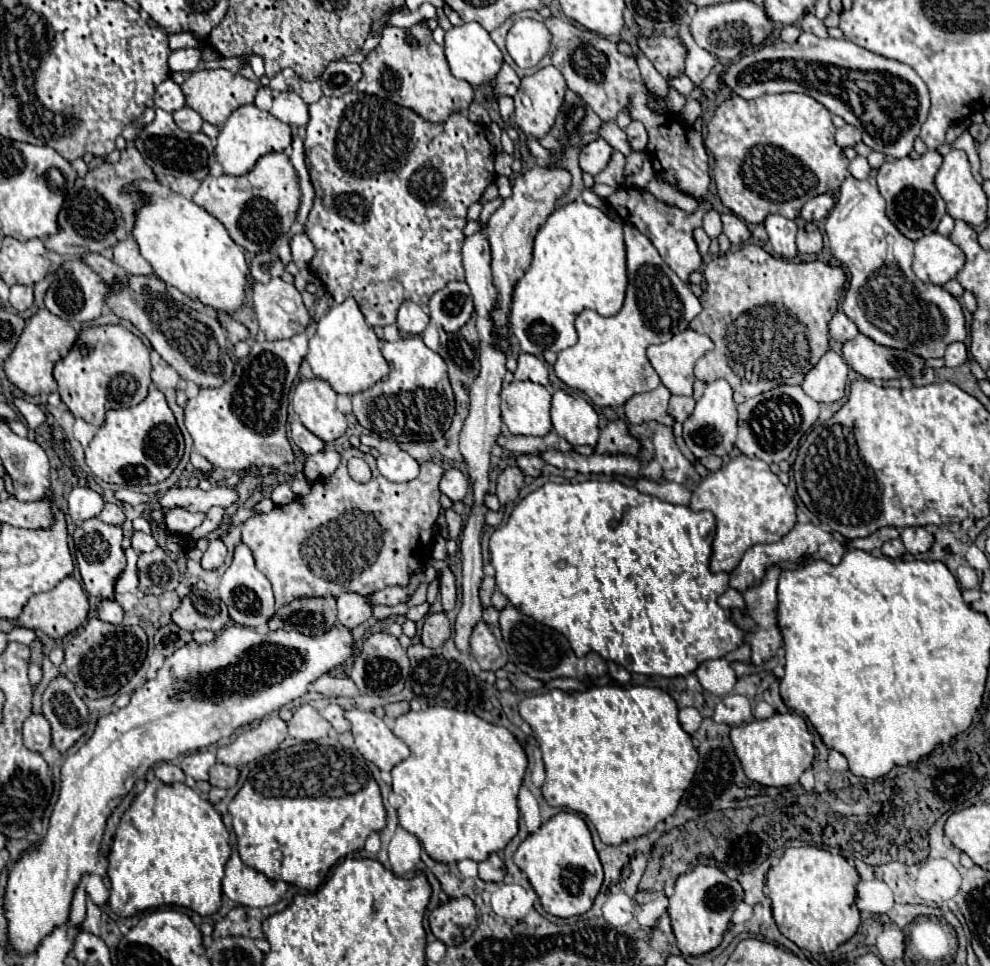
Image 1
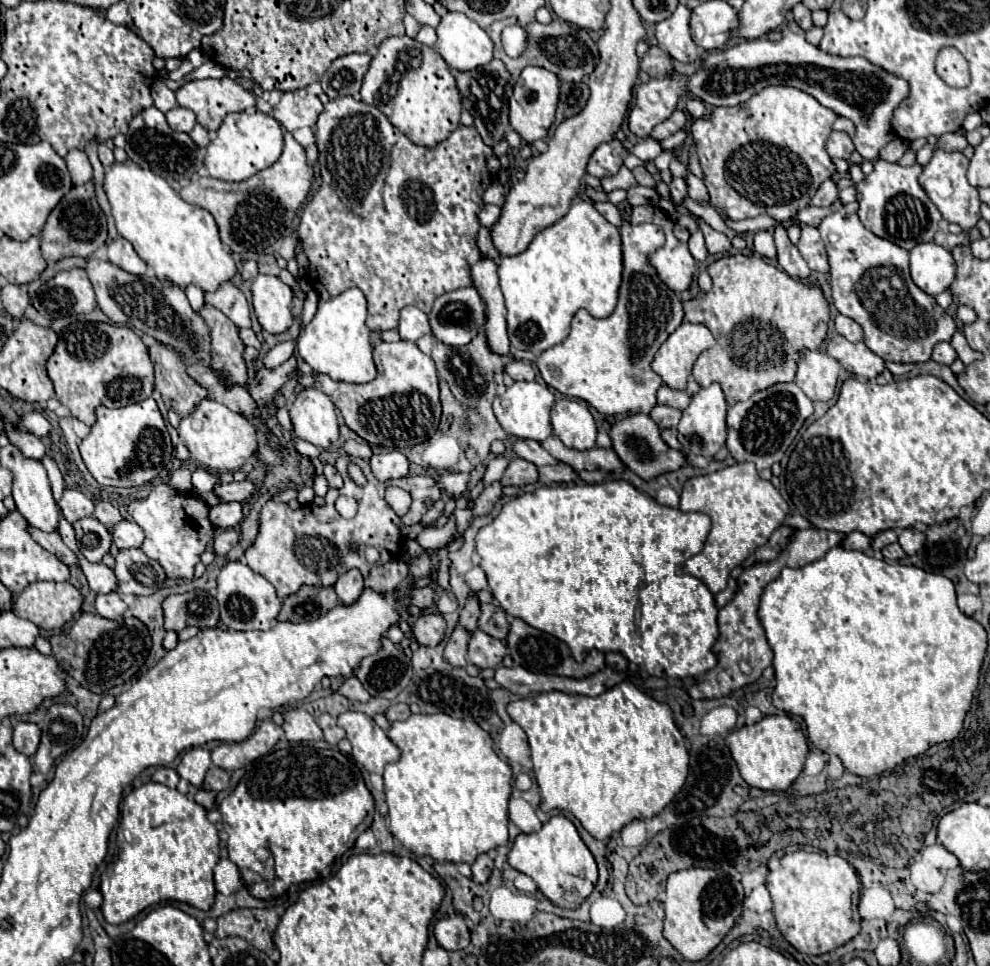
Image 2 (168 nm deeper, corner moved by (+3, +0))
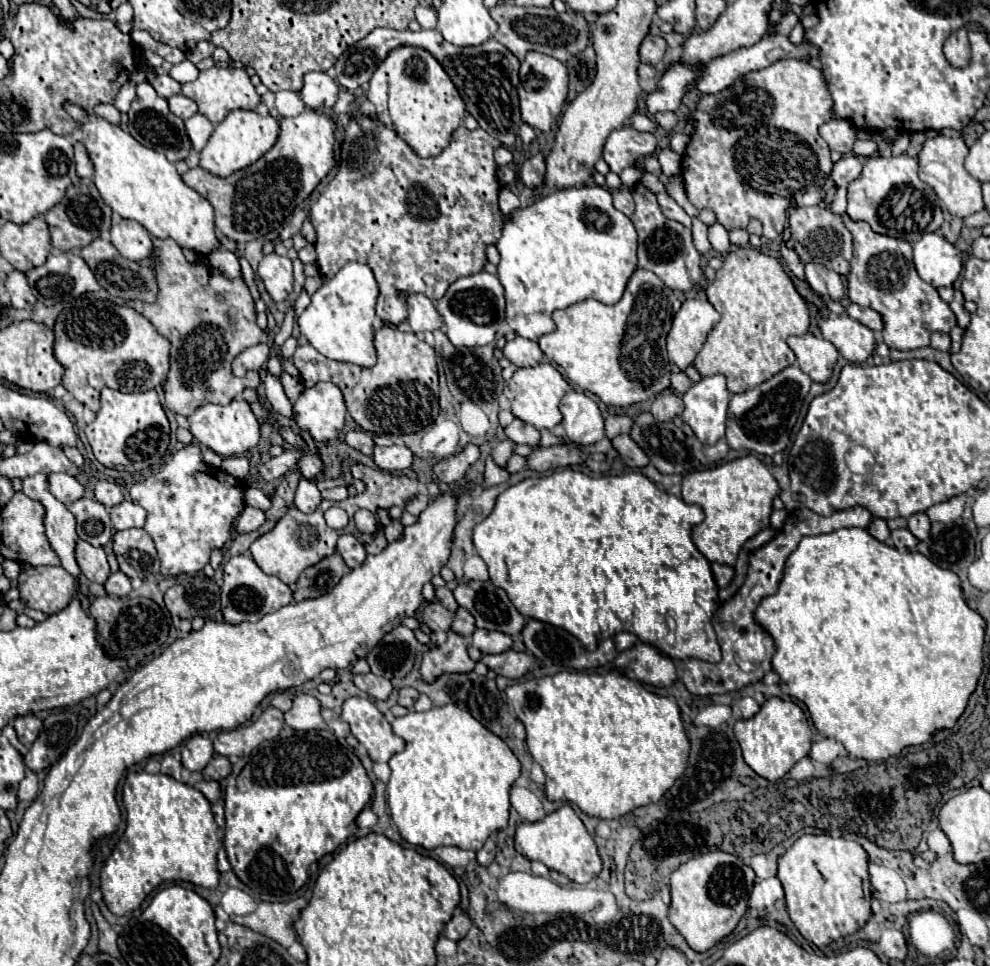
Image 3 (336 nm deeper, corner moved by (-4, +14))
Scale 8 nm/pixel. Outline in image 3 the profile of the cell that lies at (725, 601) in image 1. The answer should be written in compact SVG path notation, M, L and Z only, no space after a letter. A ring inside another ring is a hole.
M746 455L714 469L688 473L682 481L682 499L690 505L700 505L704 521L692 527L692 541L698 551L712 563L734 565L742 545L758 531L770 525L772 499L780 487L772 473L754 455Z

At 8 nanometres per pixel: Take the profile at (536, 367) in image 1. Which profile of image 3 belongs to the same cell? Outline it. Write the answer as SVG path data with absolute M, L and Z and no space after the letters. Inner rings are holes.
M516 337L512 341L506 341L502 353L516 367L534 367L544 359L540 345L536 341L524 339L524 337Z

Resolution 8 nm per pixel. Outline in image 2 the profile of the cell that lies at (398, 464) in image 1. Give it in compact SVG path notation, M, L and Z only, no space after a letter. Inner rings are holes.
M391 451L383 455L373 455L371 457L371 471L379 481L391 481L391 479L401 479L409 473L409 461L403 453Z

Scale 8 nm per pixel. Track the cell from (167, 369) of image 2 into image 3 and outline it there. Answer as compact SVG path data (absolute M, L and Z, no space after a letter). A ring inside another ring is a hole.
M154 239L154 253L150 255L150 259L154 259L150 267L156 271L158 295L156 295L154 303L142 303L142 315L172 345L172 349L170 349L170 373L168 373L168 379L164 381L166 407L172 413L188 417L198 407L202 407L206 403L228 405L228 401L234 401L236 395L244 387L256 389L260 385L258 371L248 371L246 377L234 377L232 375L232 361L242 351L246 351L248 347L266 341L266 333L256 323L254 299L252 299L246 283L242 281L242 277L226 279L218 269L214 269L212 265L206 265L204 261L188 263L180 245L176 245L176 241L172 241L172 239Z

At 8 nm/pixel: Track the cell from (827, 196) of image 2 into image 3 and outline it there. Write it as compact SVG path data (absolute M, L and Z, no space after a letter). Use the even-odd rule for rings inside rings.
M844 155L840 161L834 163L834 169L832 169L832 181L838 185L838 187L846 187L852 179L856 179L862 171L862 163L858 161L856 155Z

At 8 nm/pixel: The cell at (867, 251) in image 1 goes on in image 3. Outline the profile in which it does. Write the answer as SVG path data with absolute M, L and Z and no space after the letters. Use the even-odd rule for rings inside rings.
M844 213L842 221L854 235L854 259L850 261L848 297L860 307L876 309L884 319L884 343L890 349L920 349L930 345L934 331L950 333L956 325L956 315L950 305L944 303L938 291L922 281L912 263L912 247L908 241L874 233L868 223L850 221Z

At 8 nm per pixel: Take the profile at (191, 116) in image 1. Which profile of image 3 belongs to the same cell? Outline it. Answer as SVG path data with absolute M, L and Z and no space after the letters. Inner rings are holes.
M180 93L174 95L174 97L170 97L170 99L168 99L168 105L170 105L172 113L174 113L176 117L180 117L180 119L190 119L190 117L198 111L196 103L194 103L192 99L180 95Z

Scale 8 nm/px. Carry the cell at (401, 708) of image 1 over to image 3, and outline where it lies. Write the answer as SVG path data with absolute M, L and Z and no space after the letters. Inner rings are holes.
M402 687L400 689L400 697L398 697L398 703L400 705L412 709L414 703L416 703L416 699L418 699L418 691L416 689L412 689L412 687Z

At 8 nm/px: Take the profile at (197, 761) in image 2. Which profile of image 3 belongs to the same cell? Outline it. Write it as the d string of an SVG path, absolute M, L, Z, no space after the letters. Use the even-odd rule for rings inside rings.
M192 735L182 747L182 765L188 771L202 771L212 755L214 755L212 741L202 735Z

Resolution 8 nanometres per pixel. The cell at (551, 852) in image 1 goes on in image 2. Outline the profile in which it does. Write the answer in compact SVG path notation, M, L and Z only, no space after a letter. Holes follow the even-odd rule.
M555 815L551 817L547 823L543 823L543 827L535 833L521 833L517 835L515 839L515 845L509 853L509 865L525 875L529 875L535 883L537 883L537 889L557 907L563 907L563 909L577 909L589 895L591 891L595 889L597 885L597 863L591 855L591 851L587 849L587 845L583 843L583 839L579 837L577 833L577 827L565 817L565 815Z

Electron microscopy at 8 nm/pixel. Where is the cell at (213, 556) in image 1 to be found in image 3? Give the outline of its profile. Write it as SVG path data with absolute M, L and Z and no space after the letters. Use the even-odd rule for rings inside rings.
M246 507L244 513L238 517L236 529L238 529L238 533L250 533L250 531L256 531L264 521L266 521L264 511L260 511L256 507Z

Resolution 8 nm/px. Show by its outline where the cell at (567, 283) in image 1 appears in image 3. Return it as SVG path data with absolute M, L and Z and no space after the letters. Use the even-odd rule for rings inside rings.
M598 185L552 191L534 199L528 207L512 211L496 249L500 253L498 279L506 293L506 323L526 339L538 339L552 331L550 315L554 309L570 307L588 297L614 305L636 269L636 229L622 211L614 209L610 191Z

